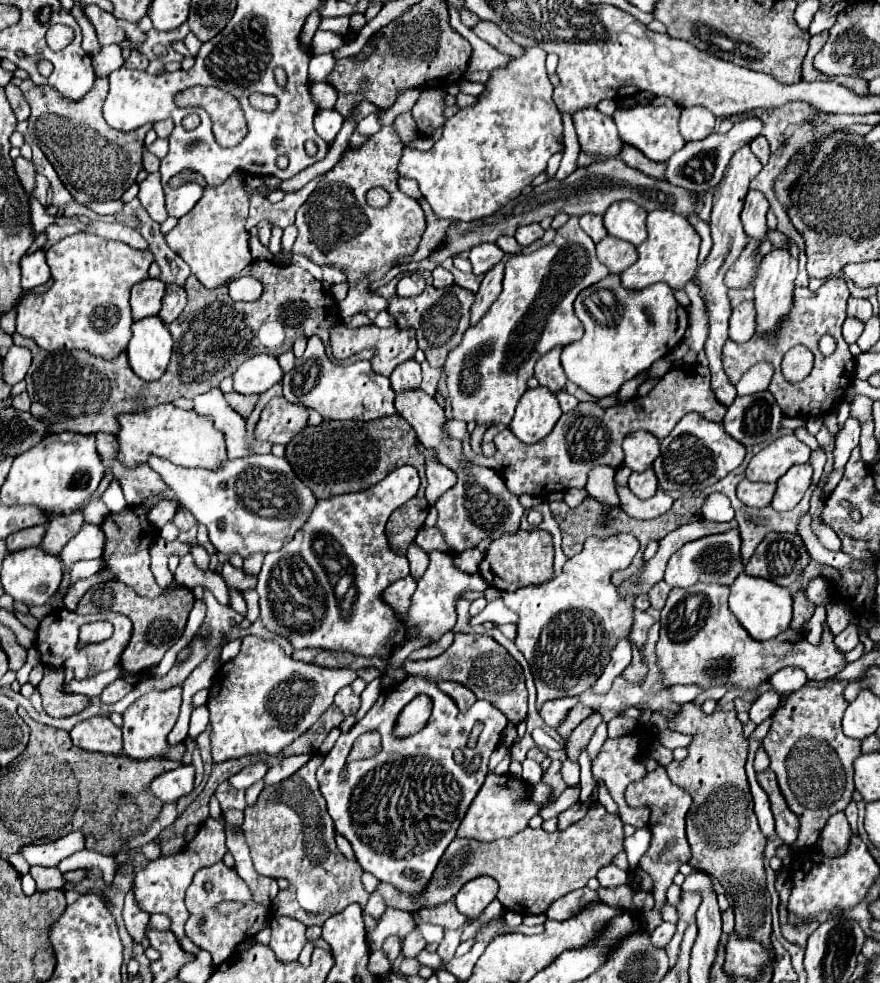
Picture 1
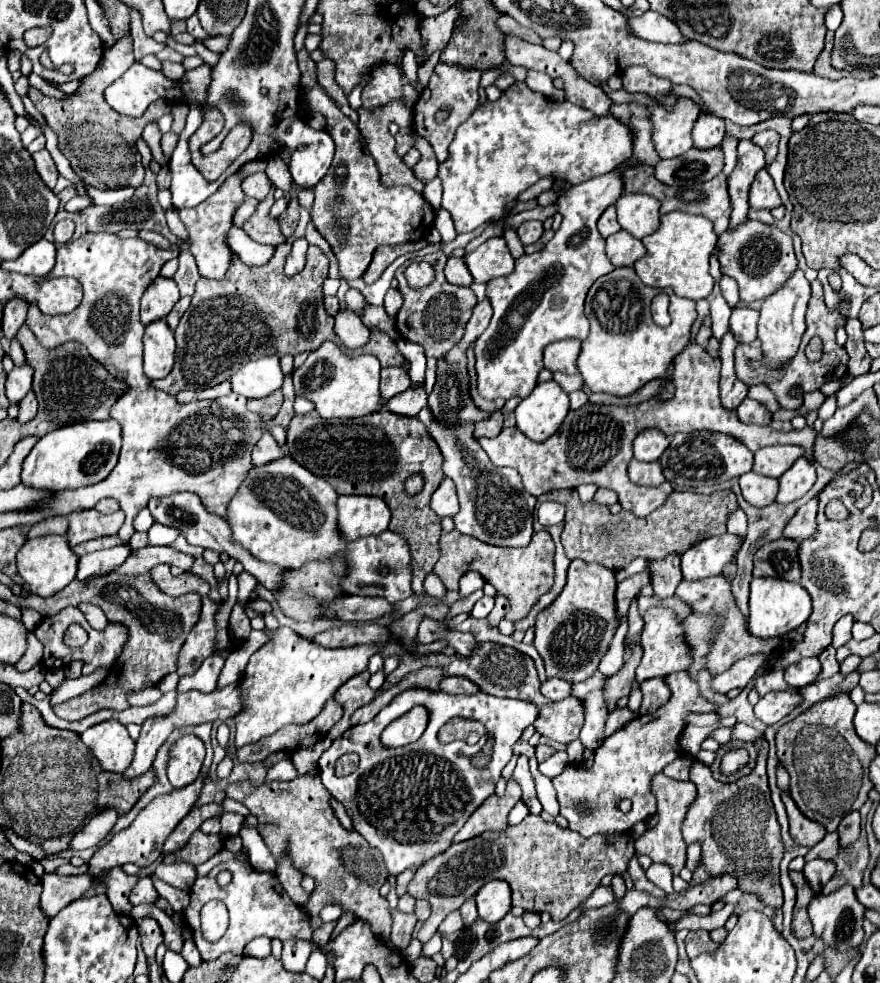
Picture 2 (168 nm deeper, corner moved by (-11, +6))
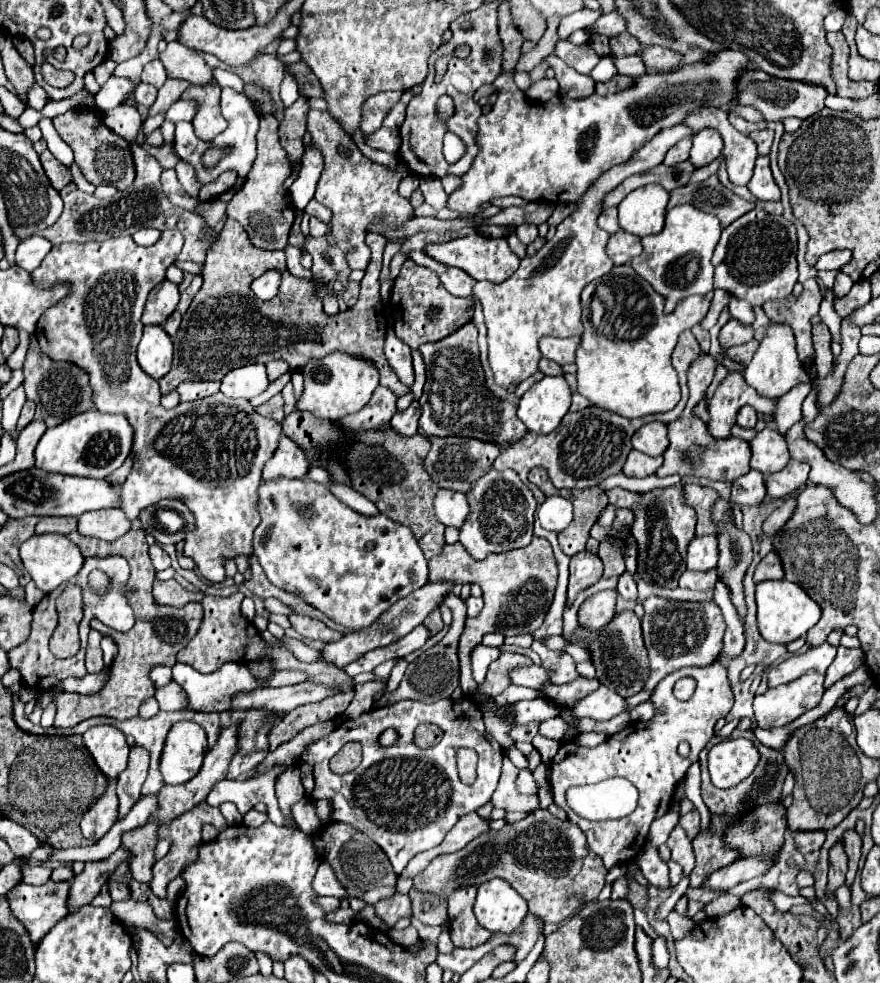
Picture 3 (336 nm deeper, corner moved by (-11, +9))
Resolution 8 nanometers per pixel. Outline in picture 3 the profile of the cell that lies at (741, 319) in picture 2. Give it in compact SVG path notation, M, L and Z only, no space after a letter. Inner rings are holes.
M734 318L720 330L718 342L722 348L732 348L738 344L746 344L754 338L754 330L748 326L742 326L740 322L736 322Z

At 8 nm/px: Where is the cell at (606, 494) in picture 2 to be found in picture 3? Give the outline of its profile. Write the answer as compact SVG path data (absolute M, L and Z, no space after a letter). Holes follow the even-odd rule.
M676 484L670 488L654 488L646 494L628 492L622 488L606 490L608 502L618 504L634 512L632 536L638 542L638 570L636 576L646 580L648 584L676 588L680 574L686 570L686 546L694 538L696 512L684 502L684 484Z

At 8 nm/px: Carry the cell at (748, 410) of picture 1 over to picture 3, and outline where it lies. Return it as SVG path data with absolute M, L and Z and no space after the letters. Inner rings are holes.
M744 406L744 408L740 408L740 412L738 412L738 420L736 420L736 424L740 426L740 428L754 428L754 424L756 424L756 410L752 408L752 406Z

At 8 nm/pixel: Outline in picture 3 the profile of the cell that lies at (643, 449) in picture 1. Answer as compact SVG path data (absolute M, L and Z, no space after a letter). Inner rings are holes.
M662 422L644 424L632 436L632 446L634 446L634 450L638 450L642 454L648 454L648 456L662 456L668 448L666 424L662 424Z

